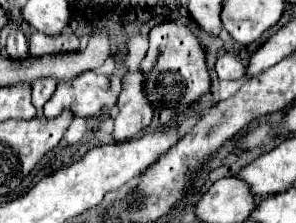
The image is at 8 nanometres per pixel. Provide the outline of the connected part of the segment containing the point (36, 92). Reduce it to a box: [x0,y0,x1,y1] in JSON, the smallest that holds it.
[32,77,58,113]

